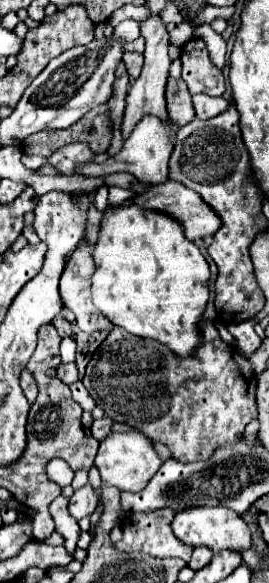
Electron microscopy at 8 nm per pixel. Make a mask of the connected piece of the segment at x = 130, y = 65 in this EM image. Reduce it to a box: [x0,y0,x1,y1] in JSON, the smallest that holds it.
[122,52,142,78]

